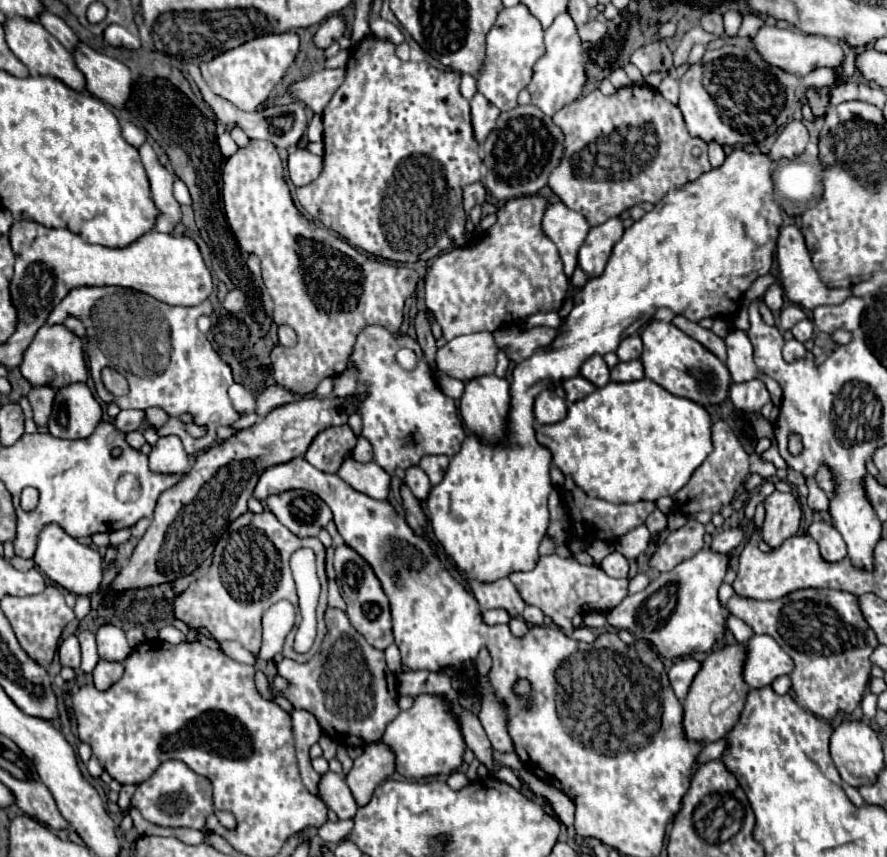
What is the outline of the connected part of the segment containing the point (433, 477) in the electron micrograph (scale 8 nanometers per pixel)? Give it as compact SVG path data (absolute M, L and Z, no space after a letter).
M428 455L420 461L420 467L430 477L430 483L438 485L444 477L446 467L448 467L448 457L446 455Z

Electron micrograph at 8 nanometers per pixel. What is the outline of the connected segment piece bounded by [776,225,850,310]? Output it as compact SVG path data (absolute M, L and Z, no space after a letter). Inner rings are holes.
M788 225L788 227L784 227L780 231L776 257L778 257L778 267L780 267L780 283L782 283L788 299L794 305L800 305L800 307L807 310L814 310L814 307L820 307L820 305L838 305L850 295L850 289L826 287L826 283L822 283L818 271L812 265L810 253L808 253L808 249L804 245L804 237L802 237L802 233L800 233L800 229L796 225Z

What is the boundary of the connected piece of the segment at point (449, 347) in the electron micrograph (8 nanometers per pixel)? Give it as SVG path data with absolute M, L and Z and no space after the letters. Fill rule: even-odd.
M478 331L448 341L436 351L436 369L460 381L494 373L498 347L490 331Z

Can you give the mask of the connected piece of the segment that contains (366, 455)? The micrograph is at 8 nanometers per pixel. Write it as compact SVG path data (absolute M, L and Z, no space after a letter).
M358 437L358 445L352 451L352 459L358 463L370 463L372 461L372 445L364 437Z

